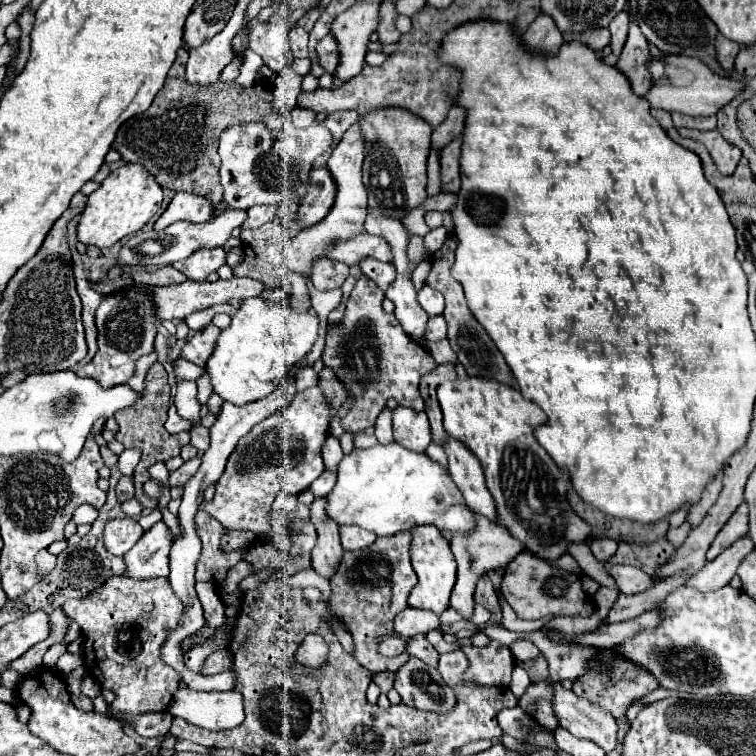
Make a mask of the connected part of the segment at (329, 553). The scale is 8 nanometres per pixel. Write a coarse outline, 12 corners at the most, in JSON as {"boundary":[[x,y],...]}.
{"boundary":[[326,501],[310,505],[310,521],[318,531],[312,569],[330,579],[342,545],[338,525],[326,515]]}

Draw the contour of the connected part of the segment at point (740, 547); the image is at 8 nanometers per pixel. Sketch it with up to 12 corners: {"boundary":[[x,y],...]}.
{"boundary":[[746,535],[686,581],[698,591],[730,583],[740,561],[754,549]]}

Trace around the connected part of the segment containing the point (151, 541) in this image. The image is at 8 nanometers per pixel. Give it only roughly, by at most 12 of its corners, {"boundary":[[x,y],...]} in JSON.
{"boundary":[[161,520],[126,555],[130,579],[168,577],[170,533]]}

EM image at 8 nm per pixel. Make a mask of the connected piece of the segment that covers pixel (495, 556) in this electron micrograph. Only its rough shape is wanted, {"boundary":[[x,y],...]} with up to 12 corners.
{"boundary":[[474,513],[470,537],[450,541],[458,581],[450,605],[472,619],[478,579],[524,545]]}

